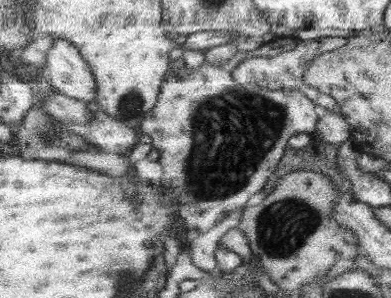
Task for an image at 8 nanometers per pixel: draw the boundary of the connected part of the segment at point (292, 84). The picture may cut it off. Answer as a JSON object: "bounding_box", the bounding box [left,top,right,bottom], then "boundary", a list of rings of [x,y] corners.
{"bounding_box":[233,37,348,113],"boundary":[[[320,37],[309,40],[302,40],[295,50],[278,54],[276,57],[251,57],[241,63],[234,71],[233,78],[239,84],[262,86],[269,90],[285,89],[299,90],[308,95],[317,105],[329,111],[341,113],[341,106],[336,98],[329,93],[321,92],[318,88],[308,85],[305,82],[306,70],[313,64],[317,56],[329,51],[337,50],[347,44],[348,38],[345,37]]]}

